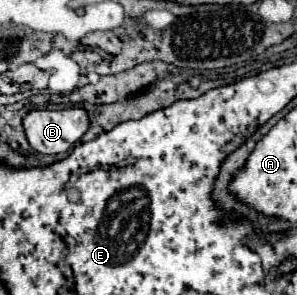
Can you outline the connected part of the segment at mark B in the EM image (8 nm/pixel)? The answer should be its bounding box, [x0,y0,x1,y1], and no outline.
[24,109,90,155]

